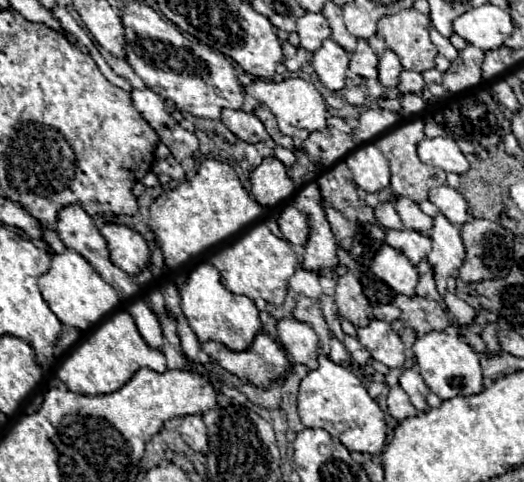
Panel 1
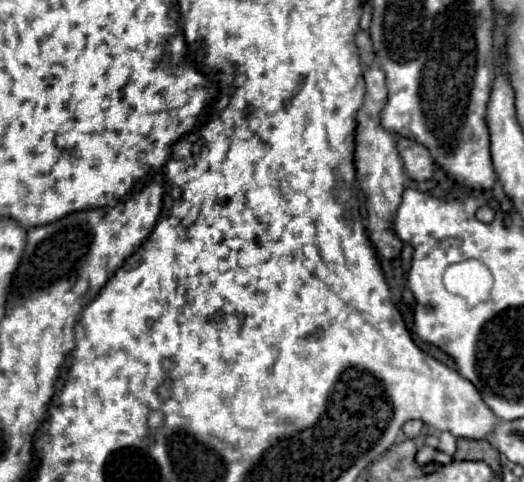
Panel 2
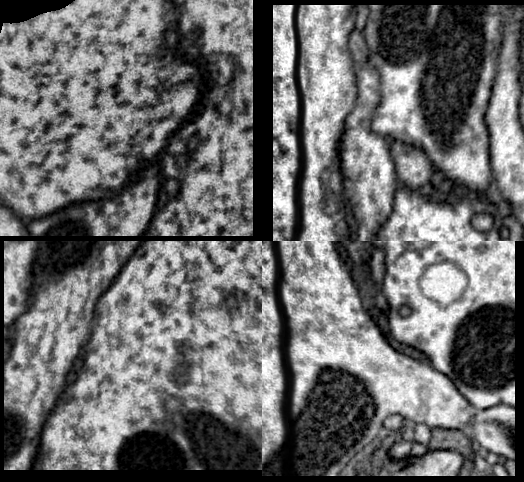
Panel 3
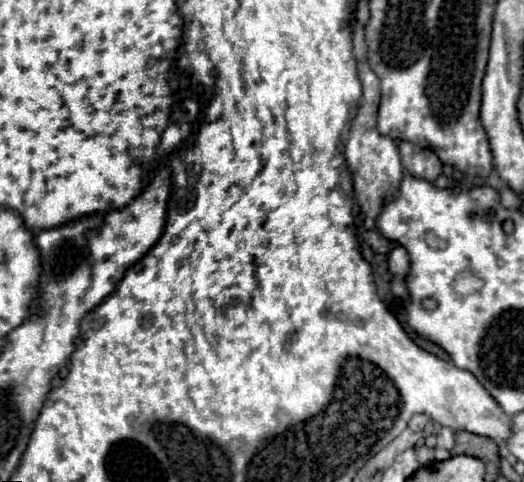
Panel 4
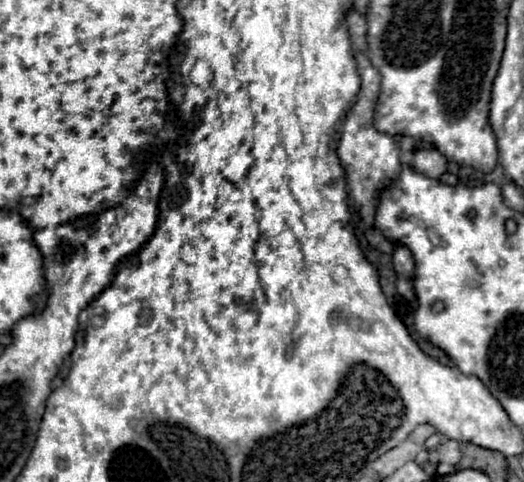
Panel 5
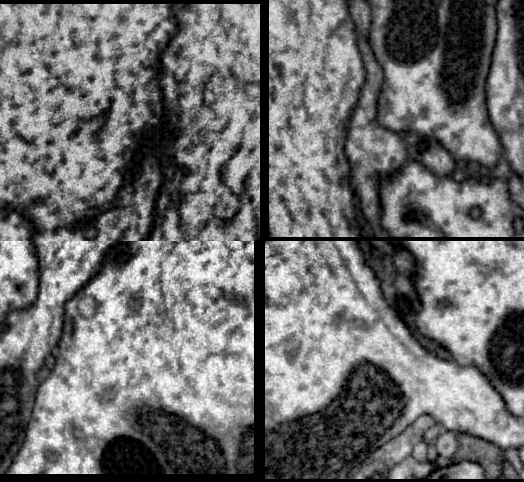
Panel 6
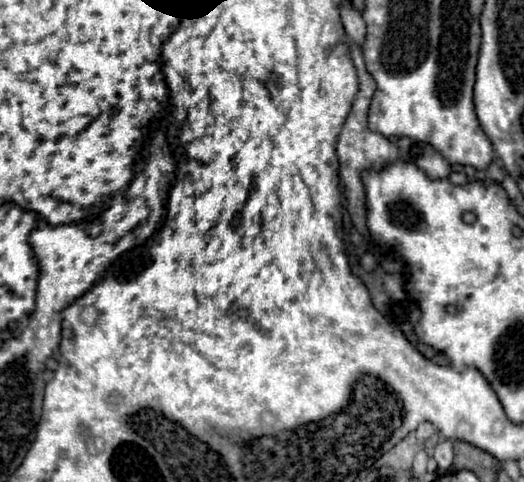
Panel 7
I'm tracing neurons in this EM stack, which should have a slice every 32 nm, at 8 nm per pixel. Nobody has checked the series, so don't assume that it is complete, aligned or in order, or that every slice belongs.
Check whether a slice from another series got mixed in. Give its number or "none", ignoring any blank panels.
1

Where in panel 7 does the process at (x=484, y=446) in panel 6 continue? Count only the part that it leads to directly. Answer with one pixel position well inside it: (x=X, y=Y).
(x=486, y=467)

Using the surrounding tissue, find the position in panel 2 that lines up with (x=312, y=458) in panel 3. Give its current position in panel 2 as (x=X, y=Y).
(x=329, y=460)

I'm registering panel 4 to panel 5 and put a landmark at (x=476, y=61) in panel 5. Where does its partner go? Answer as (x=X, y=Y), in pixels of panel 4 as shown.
(x=462, y=60)

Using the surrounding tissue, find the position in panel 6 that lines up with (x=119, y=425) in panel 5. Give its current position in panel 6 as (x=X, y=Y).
(x=111, y=417)

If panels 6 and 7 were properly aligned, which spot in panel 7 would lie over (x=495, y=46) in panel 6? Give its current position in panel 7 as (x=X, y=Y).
(x=483, y=55)

